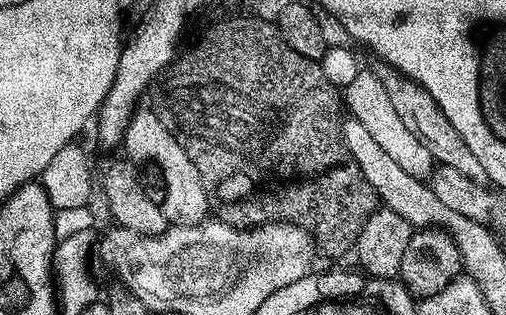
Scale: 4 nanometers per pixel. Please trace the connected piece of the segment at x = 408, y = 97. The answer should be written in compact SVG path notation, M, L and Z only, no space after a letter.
M382 62L377 66L379 67L376 68L378 81L384 86L396 114L400 114L400 122L404 122L404 126L408 126L412 134L422 139L423 149L433 156L439 165L452 166L452 170L460 170L460 174L472 178L476 183L486 184L486 171L481 160L476 158L476 154L472 154L472 150L468 150L464 138L460 138L452 122L448 122L448 118L432 98L432 94L428 94L428 90L421 88L415 80L411 80L409 76L403 76L398 69L390 67L389 64Z

